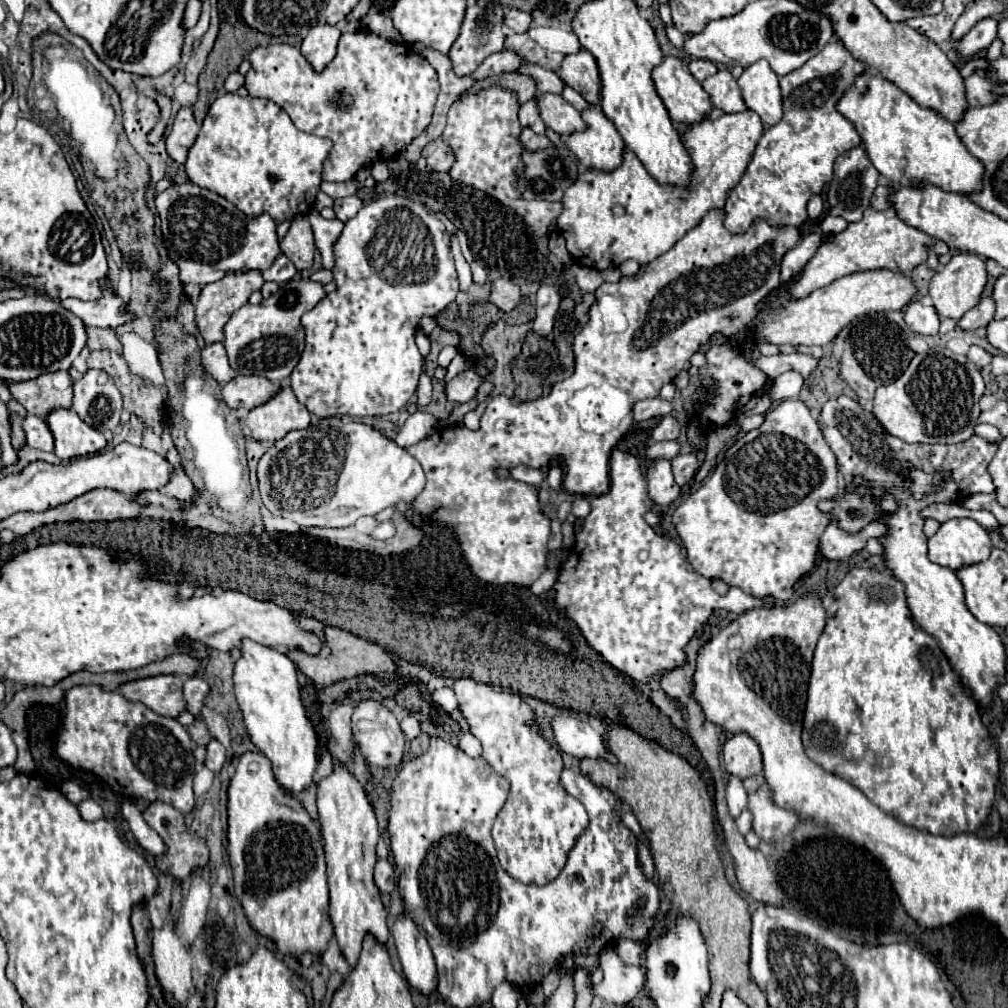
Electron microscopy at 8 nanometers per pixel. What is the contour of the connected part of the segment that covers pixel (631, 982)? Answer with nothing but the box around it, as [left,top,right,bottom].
[592,947,644,1005]

